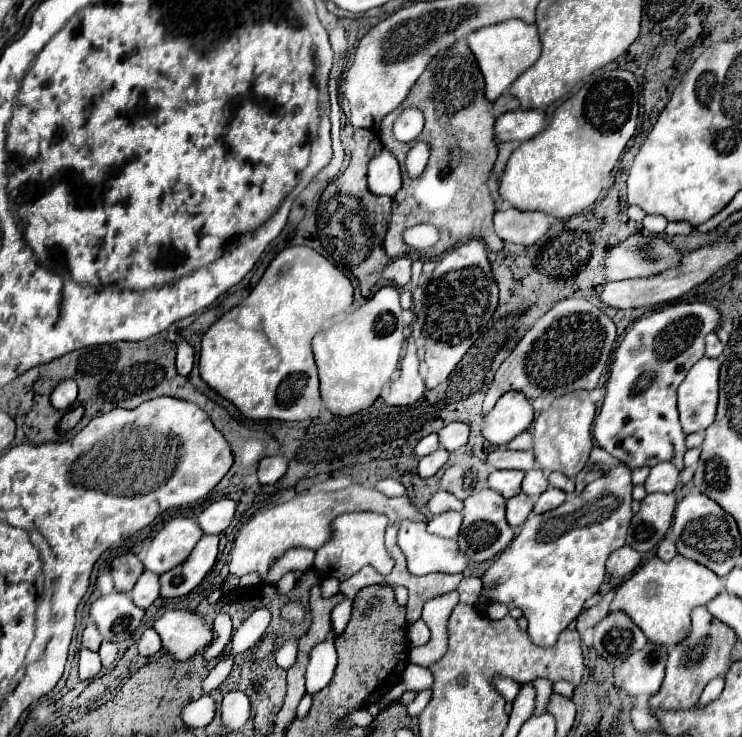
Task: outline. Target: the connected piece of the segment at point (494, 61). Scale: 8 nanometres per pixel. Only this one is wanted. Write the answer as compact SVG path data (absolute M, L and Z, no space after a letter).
M504 20L492 26L484 26L468 34L466 40L482 70L482 76L486 82L486 98L492 102L498 96L502 96L508 90L508 86L540 58L538 30L534 24L526 24L522 20Z

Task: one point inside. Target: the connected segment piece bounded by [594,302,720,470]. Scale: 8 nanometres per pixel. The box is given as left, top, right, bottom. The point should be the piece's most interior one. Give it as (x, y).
(638, 423)

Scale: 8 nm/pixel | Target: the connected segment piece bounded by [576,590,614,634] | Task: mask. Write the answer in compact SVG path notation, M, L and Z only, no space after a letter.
M610 590L608 594L604 594L604 596L602 596L602 600L600 600L596 606L592 606L592 608L588 608L588 610L580 612L580 616L576 618L576 620L578 620L576 630L582 634L586 628L590 628L590 626L598 624L598 622L604 618L604 610L606 610L606 614L610 612L610 602L612 602L612 598L614 598L614 592Z

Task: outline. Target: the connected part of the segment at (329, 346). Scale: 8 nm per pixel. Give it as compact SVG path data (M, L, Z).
M386 286L342 322L336 322L314 336L312 350L320 374L320 396L332 414L352 416L374 404L382 386L390 382L390 376L398 366L404 340L402 328L404 320L398 290Z

